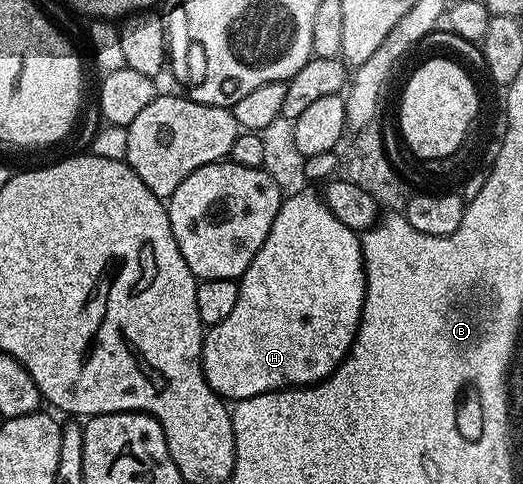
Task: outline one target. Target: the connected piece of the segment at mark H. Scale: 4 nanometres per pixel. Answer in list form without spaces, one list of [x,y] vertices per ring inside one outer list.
[[[302,192],[291,197],[284,197],[277,212],[277,220],[273,220],[273,228],[269,228],[269,236],[265,236],[265,244],[261,244],[257,256],[253,256],[249,268],[244,272],[242,278],[238,279],[239,291],[237,292],[237,304],[233,307],[233,312],[229,312],[229,317],[221,320],[221,324],[210,327],[206,331],[203,340],[203,375],[207,383],[224,400],[261,396],[265,392],[273,392],[292,386],[313,386],[329,377],[345,360],[345,356],[351,350],[361,320],[363,301],[367,291],[367,274],[363,270],[361,238],[356,231],[349,229],[345,224],[341,224],[341,221],[333,216],[333,212],[329,210],[324,199],[318,193],[317,195],[309,193]]]

